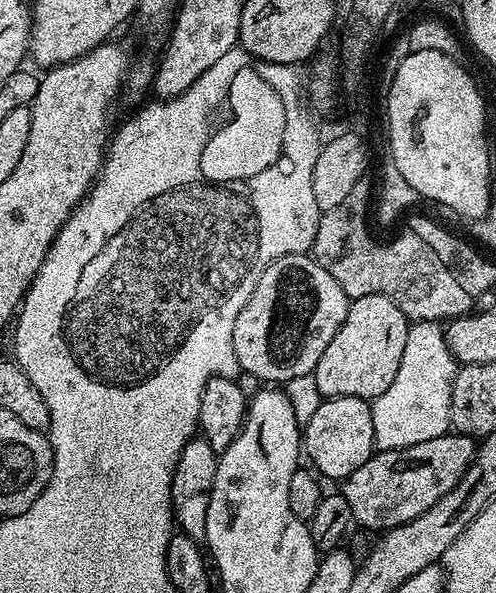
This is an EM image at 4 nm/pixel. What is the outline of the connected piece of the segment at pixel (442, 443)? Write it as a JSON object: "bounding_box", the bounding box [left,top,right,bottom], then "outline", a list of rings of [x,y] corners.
{"bounding_box":[340,431,475,531],"outline":[[[453,431],[412,447],[376,451],[364,467],[356,467],[356,471],[341,482],[340,492],[348,499],[348,507],[352,507],[359,526],[377,531],[395,529],[416,519],[416,515],[424,515],[436,499],[444,499],[474,462],[475,452],[475,438]]]}

